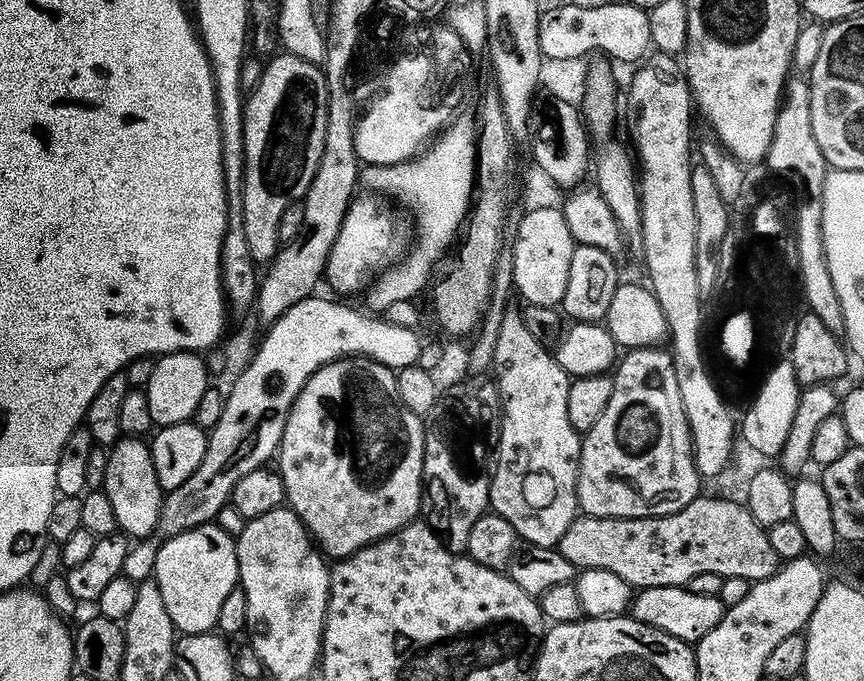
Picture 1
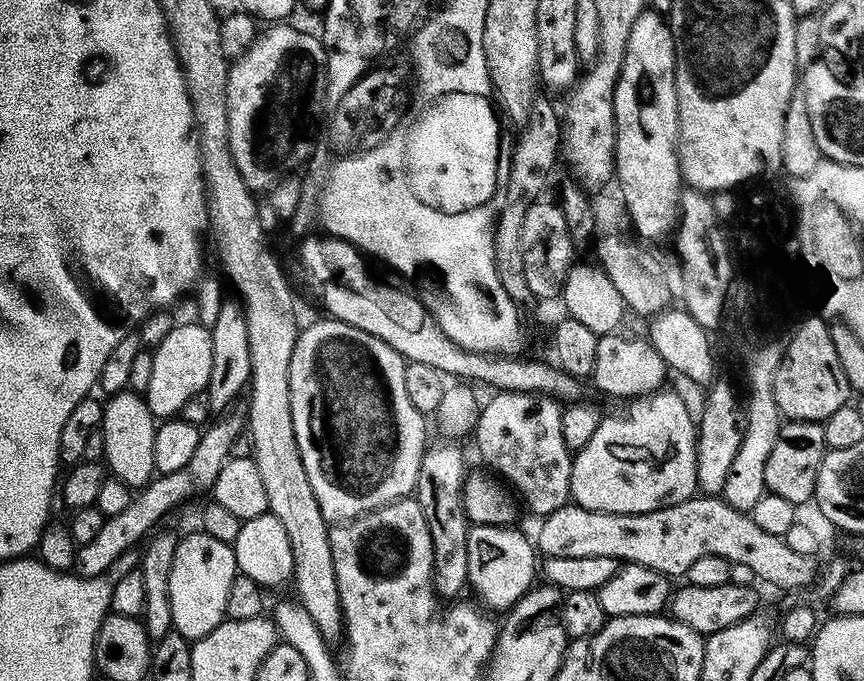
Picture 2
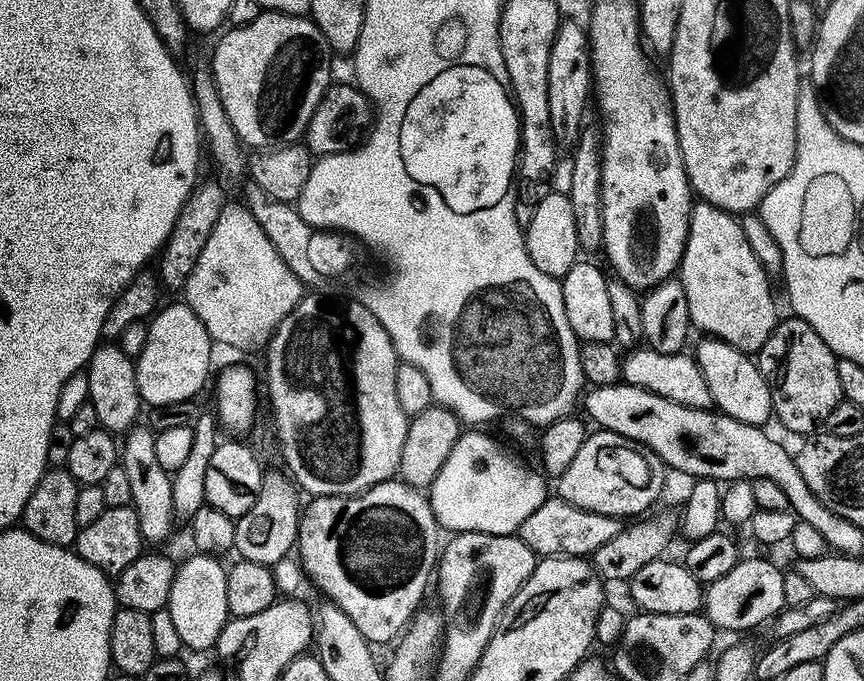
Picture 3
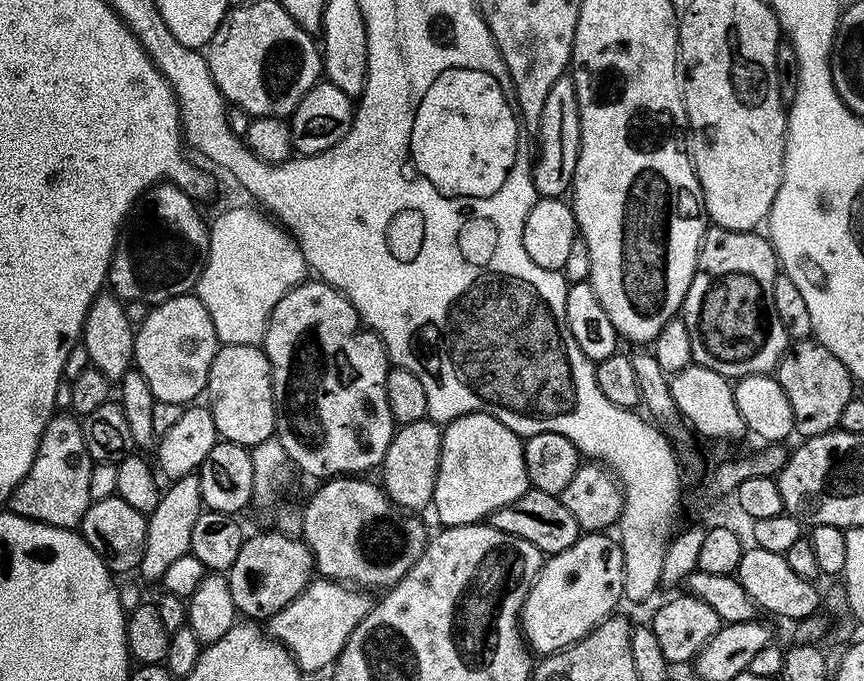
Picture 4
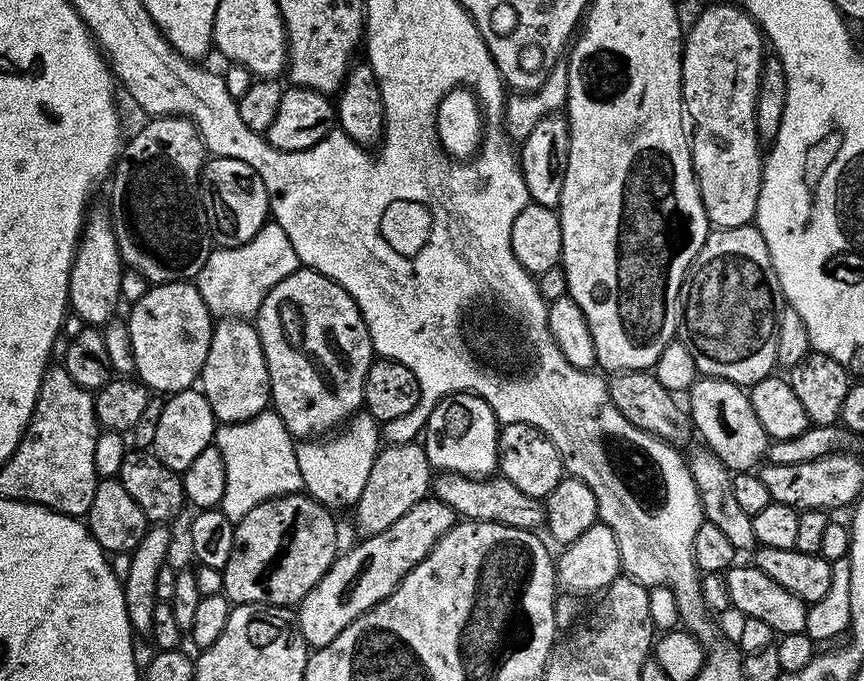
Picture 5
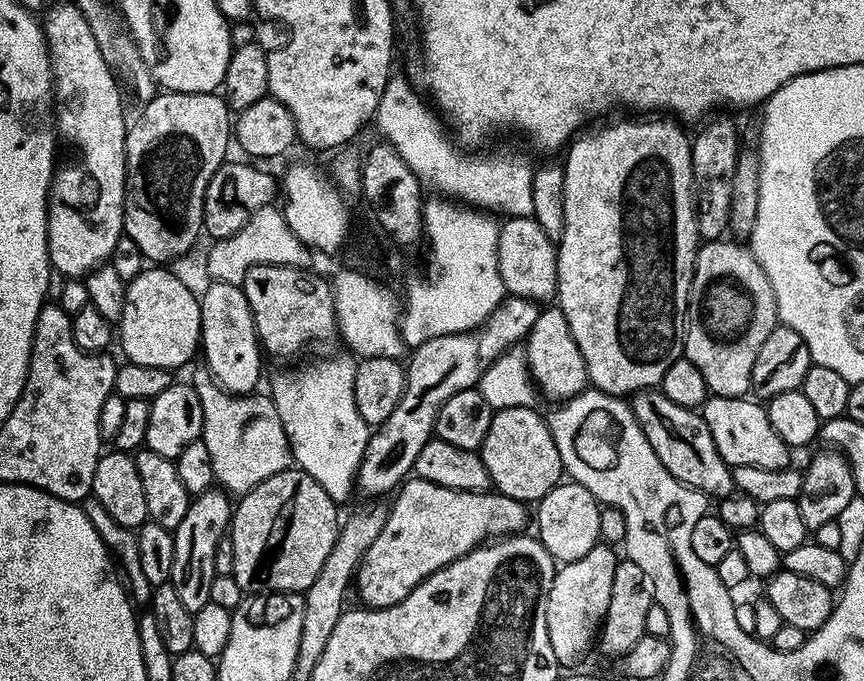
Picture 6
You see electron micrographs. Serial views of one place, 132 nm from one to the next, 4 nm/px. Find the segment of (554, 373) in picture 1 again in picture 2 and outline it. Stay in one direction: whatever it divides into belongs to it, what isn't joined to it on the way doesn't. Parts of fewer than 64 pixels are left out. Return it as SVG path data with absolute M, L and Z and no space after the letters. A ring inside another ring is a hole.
M497 391L492 395L489 400L483 401L480 416L476 420L476 448L481 458L493 468L489 469L515 493L523 507L525 504L536 518L548 516L563 504L569 503L572 494L574 456L569 452L566 442L562 442L561 401L548 395L533 395L531 392Z

